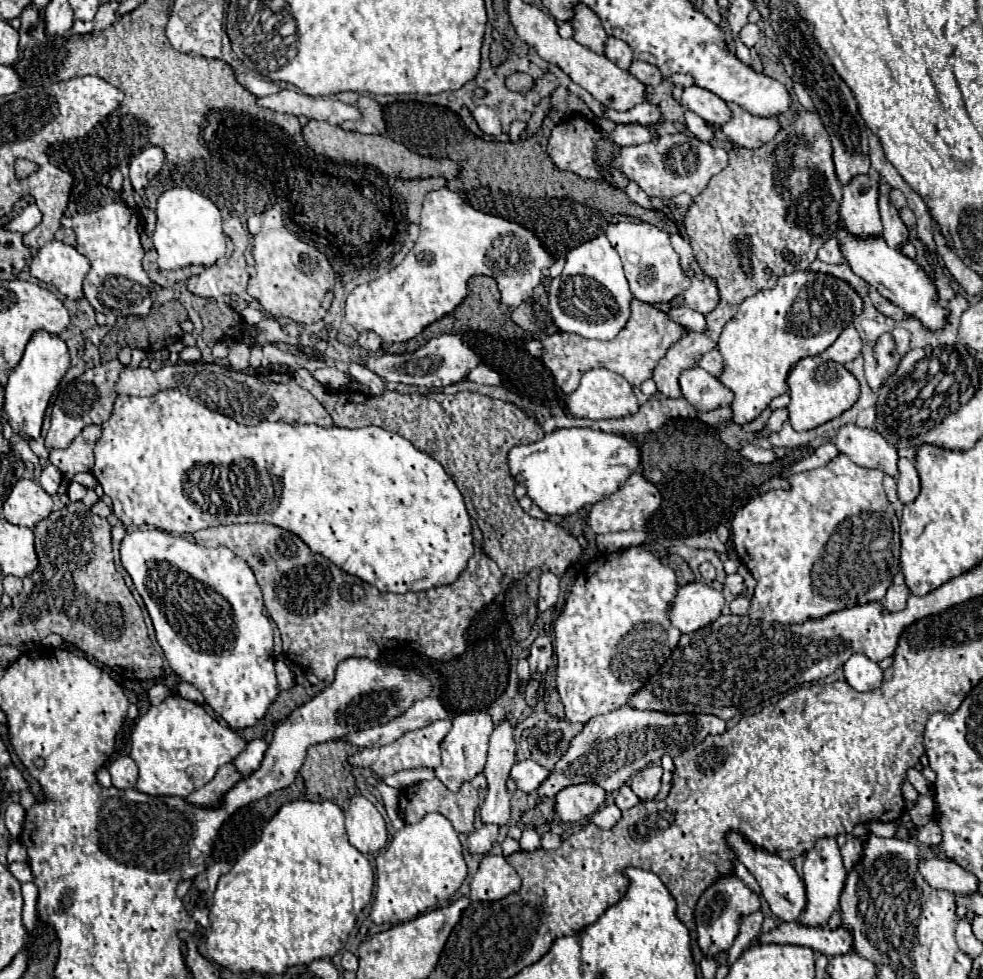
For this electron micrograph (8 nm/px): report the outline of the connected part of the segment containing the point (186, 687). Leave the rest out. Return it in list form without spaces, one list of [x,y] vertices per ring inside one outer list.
[[[180,682],[174,690],[176,690],[176,694],[180,694],[180,696],[186,698],[186,700],[192,700],[192,702],[198,702],[198,704],[206,704],[202,692],[200,692],[196,686],[188,684],[188,682]]]

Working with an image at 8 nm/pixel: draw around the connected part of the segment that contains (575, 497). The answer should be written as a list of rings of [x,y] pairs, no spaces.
[[[590,428],[554,430],[534,444],[514,446],[508,454],[510,474],[516,484],[526,486],[526,494],[542,512],[562,518],[618,490],[638,464],[638,448],[624,436]]]

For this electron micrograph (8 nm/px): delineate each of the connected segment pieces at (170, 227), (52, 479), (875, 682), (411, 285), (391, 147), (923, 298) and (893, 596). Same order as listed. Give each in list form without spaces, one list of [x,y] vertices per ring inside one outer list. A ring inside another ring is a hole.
[[[172,188],[158,198],[154,248],[158,252],[158,266],[162,270],[178,270],[190,264],[214,264],[226,252],[226,234],[222,232],[220,210],[202,194],[190,188]]]
[[[48,464],[48,466],[42,470],[40,478],[38,478],[38,484],[40,484],[50,496],[54,496],[54,494],[58,492],[60,482],[62,482],[62,476],[60,476],[58,468],[54,468],[52,464]]]
[[[852,654],[844,664],[846,682],[858,692],[876,690],[882,684],[882,668],[864,654]]]
[[[440,188],[428,192],[424,198],[420,238],[412,252],[392,272],[358,286],[346,298],[346,320],[358,332],[376,332],[384,342],[406,342],[464,300],[468,278],[476,274],[494,278],[502,304],[516,308],[532,296],[532,290],[542,282],[542,270],[552,264],[554,256],[532,230],[518,222],[474,210],[456,192]]]
[[[308,120],[308,124],[302,128],[302,138],[316,154],[328,156],[336,162],[370,164],[370,166],[378,168],[380,172],[384,172],[388,176],[400,176],[402,180],[430,178],[430,176],[442,176],[446,180],[452,180],[460,170],[460,166],[452,160],[418,156],[388,136],[366,136],[366,134],[358,134],[358,132],[344,132],[340,126],[332,126],[328,122],[320,122],[320,120]]]
[[[840,222],[840,230],[838,236],[842,236],[842,252],[844,258],[848,260],[852,272],[856,276],[860,276],[862,280],[866,280],[872,288],[876,288],[886,300],[890,300],[892,304],[896,304],[904,314],[908,314],[910,318],[916,318],[918,322],[922,322],[922,326],[930,332],[938,332],[948,324],[948,308],[938,304],[938,290],[936,284],[930,276],[930,272],[926,268],[922,268],[918,262],[910,260],[908,256],[900,254],[898,250],[892,250],[886,246],[884,238],[870,238],[870,240],[860,240],[850,236]]]
[[[898,572],[898,574],[894,576],[894,582],[892,582],[892,586],[888,588],[886,596],[880,600],[880,604],[882,604],[884,612],[904,610],[908,596],[910,596],[910,590],[908,590],[908,586],[906,586],[906,582],[904,582],[904,574]]]

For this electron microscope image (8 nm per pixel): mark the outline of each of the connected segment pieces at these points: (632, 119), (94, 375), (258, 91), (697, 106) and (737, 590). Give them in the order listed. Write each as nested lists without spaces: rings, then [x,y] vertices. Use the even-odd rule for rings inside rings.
[[[642,102],[638,106],[634,106],[628,112],[616,112],[606,108],[604,110],[604,118],[616,122],[616,124],[642,124],[642,126],[652,126],[660,120],[660,110],[656,106],[652,106],[650,102]]]
[[[118,360],[106,362],[102,366],[86,370],[80,378],[72,380],[70,384],[66,384],[58,392],[56,402],[52,406],[52,426],[50,426],[48,434],[46,434],[46,446],[48,448],[66,448],[78,436],[78,432],[84,426],[88,426],[88,424],[102,424],[104,420],[108,420],[108,416],[112,412],[114,398],[118,396],[114,386],[118,382],[118,372],[122,368],[124,366]]]
[[[238,72],[238,74],[236,74],[236,80],[238,80],[248,92],[252,92],[254,96],[268,96],[268,94],[274,94],[274,92],[280,90],[280,86],[278,86],[276,82],[262,80],[260,76],[250,76],[250,74]]]
[[[690,86],[684,88],[682,94],[682,106],[696,112],[702,120],[706,120],[710,126],[720,128],[730,120],[730,108],[728,104],[712,94],[710,90],[704,90],[700,86]]]
[[[730,574],[730,576],[726,576],[726,588],[728,588],[734,596],[744,594],[744,590],[746,590],[744,578],[742,578],[740,574]]]

